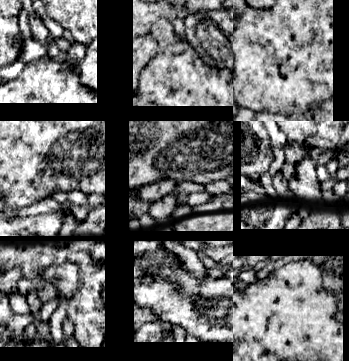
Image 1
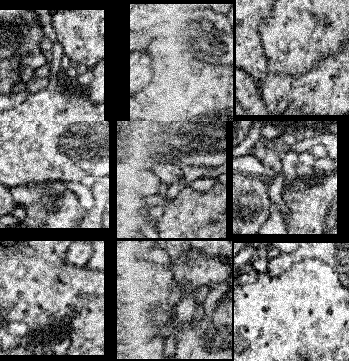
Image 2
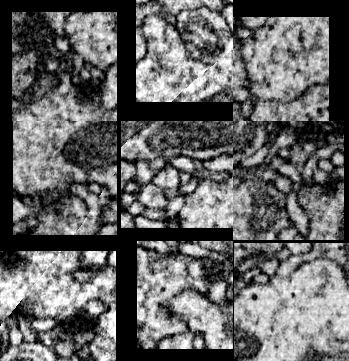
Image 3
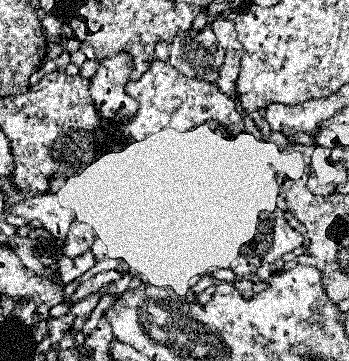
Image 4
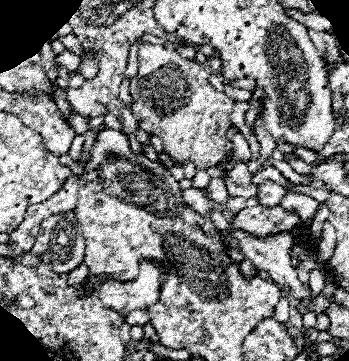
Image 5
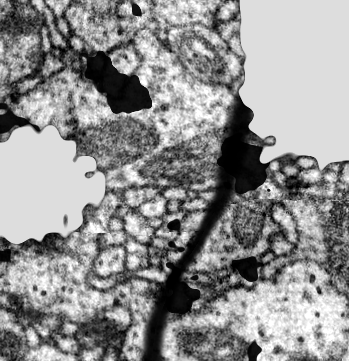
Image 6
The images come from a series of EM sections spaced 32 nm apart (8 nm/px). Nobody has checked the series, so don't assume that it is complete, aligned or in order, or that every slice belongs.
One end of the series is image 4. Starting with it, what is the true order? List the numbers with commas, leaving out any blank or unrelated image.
4, 5, 1, 6, 3, 2

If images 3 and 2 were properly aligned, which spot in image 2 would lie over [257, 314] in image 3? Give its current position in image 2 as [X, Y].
[246, 313]

